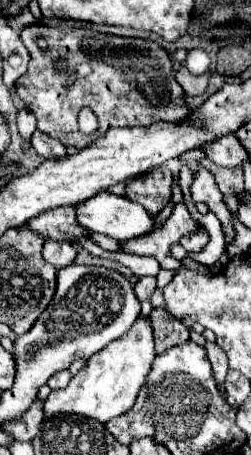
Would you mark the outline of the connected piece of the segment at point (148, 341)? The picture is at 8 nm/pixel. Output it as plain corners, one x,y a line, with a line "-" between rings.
144,317
136,319
136,325
120,337
120,341
112,341
112,345
104,347
100,353
88,359
88,365
70,379
66,389
52,391
44,401
44,421
58,415
80,415
94,419
98,423
108,423
120,415
124,415
136,401
140,387
152,367
156,357
154,337
150,321

